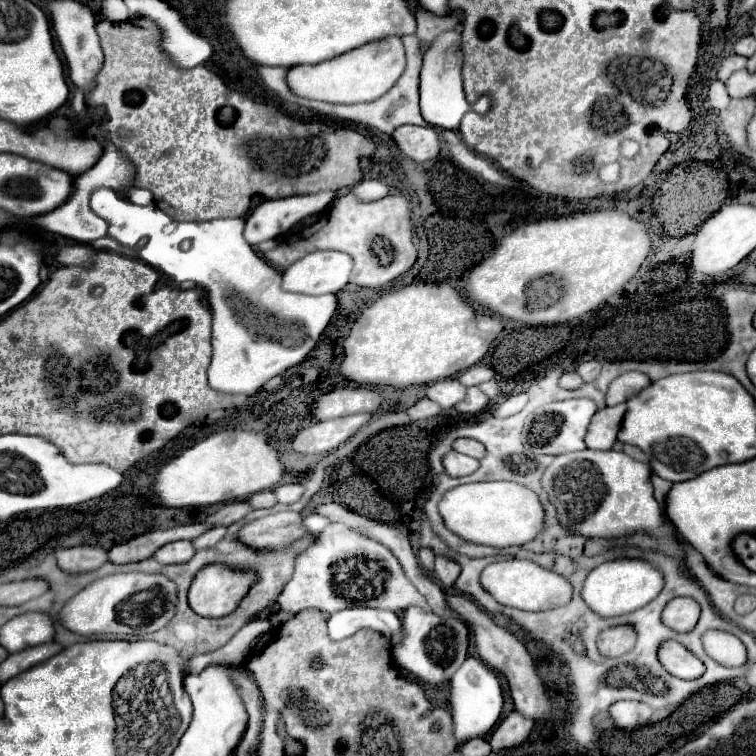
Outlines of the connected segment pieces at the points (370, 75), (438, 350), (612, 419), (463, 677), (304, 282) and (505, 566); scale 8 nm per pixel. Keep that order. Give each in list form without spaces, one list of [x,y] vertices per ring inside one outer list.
[[[390,36],[358,46],[358,50],[340,54],[340,58],[330,58],[328,62],[320,62],[314,66],[292,66],[286,74],[286,84],[296,96],[308,100],[320,100],[330,104],[372,102],[396,84],[396,80],[404,72],[404,66],[406,58],[402,40],[400,36]]]
[[[448,282],[410,284],[396,292],[380,296],[356,318],[348,338],[344,340],[344,360],[340,362],[338,370],[342,378],[360,386],[408,388],[414,384],[428,384],[442,378],[452,378],[458,372],[468,370],[470,366],[480,362],[494,338],[502,332],[502,328],[502,318],[476,312]]]
[[[616,404],[612,408],[602,408],[592,416],[586,434],[586,446],[590,450],[610,450],[616,442],[616,434],[620,430],[622,418],[626,412],[626,404]]]
[[[466,658],[450,682],[450,704],[452,704],[452,722],[456,742],[462,744],[470,738],[482,738],[500,718],[502,712],[502,690],[498,676],[482,664],[478,658]]]
[[[312,252],[284,270],[282,288],[300,294],[340,292],[352,270],[352,258],[344,252]]]
[[[510,558],[510,560],[490,564],[482,570],[480,584],[502,606],[528,610],[528,612],[540,612],[540,610],[550,610],[550,608],[564,606],[572,596],[572,586],[568,584],[568,580],[560,578],[560,574],[554,574],[552,570],[546,570],[546,568],[538,566],[532,560]]]

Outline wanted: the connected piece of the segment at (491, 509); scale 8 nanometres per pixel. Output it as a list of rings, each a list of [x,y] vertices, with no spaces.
[[[516,482],[462,484],[444,494],[438,512],[450,532],[472,544],[494,548],[522,546],[536,538],[544,524],[544,510],[538,496]]]

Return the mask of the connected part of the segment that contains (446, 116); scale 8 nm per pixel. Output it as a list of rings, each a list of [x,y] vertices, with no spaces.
[[[448,30],[440,34],[424,54],[424,64],[420,72],[420,110],[422,118],[430,126],[438,126],[444,130],[458,130],[462,116],[468,112],[468,102],[464,98],[460,72],[462,72],[460,32]]]

